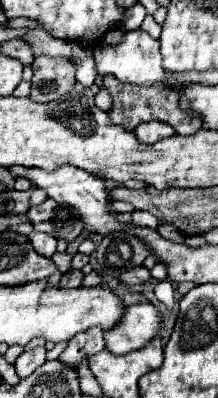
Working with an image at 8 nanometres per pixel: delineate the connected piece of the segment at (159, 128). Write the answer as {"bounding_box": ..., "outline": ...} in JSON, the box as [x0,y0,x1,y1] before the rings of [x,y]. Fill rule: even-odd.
{"bounding_box":[134,122,176,142],"outline":[[[148,122],[148,124],[140,124],[140,128],[134,130],[140,142],[158,142],[162,138],[168,136],[176,136],[176,130],[170,124],[164,122]]]}

